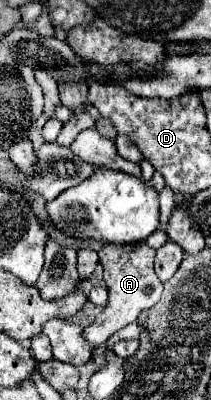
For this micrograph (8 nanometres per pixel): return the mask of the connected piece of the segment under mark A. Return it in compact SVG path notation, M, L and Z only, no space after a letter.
M146 241L138 243L106 243L98 251L100 263L104 267L104 281L108 285L108 303L104 311L96 317L96 321L86 327L86 339L90 341L90 347L102 345L108 337L112 337L120 327L136 321L140 311L150 309L162 295L162 281L154 273L154 257L156 251L146 245Z

